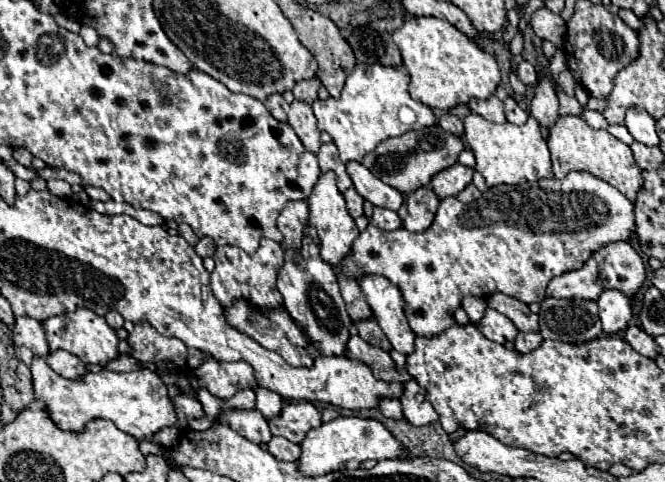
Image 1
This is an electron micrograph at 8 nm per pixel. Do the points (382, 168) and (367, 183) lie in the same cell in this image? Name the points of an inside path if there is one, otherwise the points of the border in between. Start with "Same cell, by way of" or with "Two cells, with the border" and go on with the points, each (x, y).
Two cells, with the border (362, 162), (363, 166), (366, 166), (385, 184), (389, 184), (389, 186), (396, 188), (399, 192), (406, 195)

